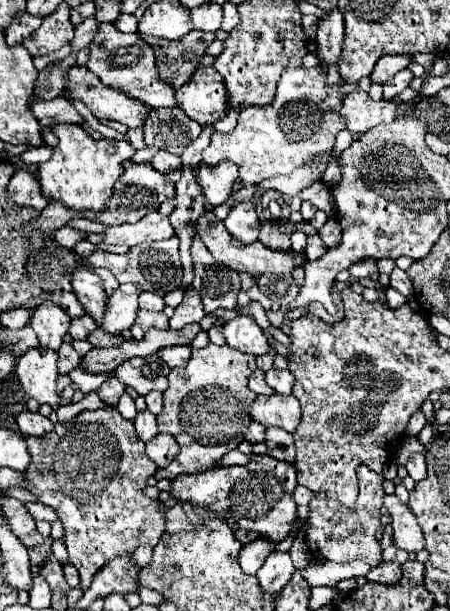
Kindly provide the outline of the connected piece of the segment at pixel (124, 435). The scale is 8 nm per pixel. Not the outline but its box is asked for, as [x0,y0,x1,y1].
[23,409,165,589]

